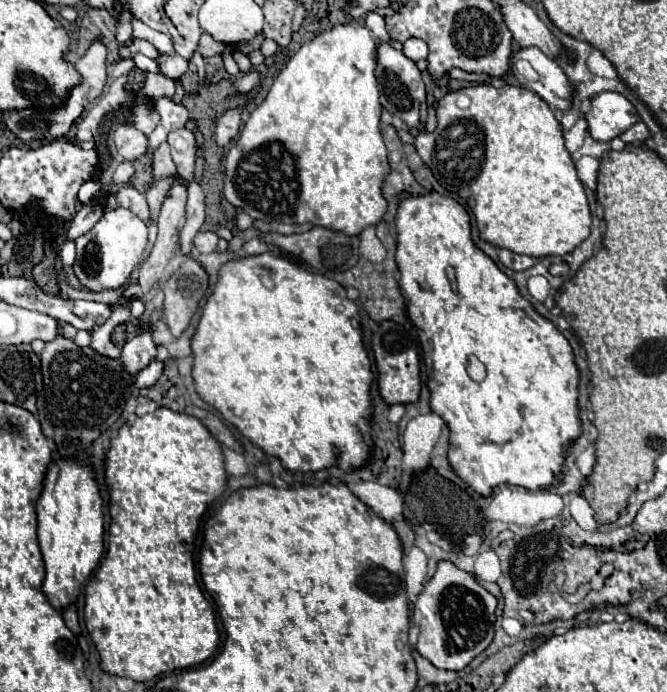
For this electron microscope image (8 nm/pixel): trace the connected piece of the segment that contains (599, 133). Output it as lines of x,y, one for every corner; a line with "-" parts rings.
618,92
596,96
596,100
592,100
592,110
584,118
588,120
592,138
600,142
610,142
640,120
634,104

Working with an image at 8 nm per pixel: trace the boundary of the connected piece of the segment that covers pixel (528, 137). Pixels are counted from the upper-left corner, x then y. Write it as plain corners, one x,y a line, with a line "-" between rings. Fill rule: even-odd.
476,84
476,86
468,86
456,92
448,92
440,102
438,102
438,126
434,132
430,134
418,134
416,136
416,150
420,154
420,158
424,160
424,164
432,170
434,178
452,194
458,194
460,198
466,200
466,204
472,208
474,216
476,216
476,224
480,230
480,238
500,246
500,248
508,248
516,254
526,254
532,258
544,258
544,256
562,256
572,252
576,246
580,246
580,242
584,242
590,236
590,206
588,206
588,198
584,192
584,184
578,178
574,160
570,156
570,152
564,146
564,134
562,134
562,126
554,114
554,110
532,90
528,88
520,88
520,86
502,86
502,88
494,88
490,84

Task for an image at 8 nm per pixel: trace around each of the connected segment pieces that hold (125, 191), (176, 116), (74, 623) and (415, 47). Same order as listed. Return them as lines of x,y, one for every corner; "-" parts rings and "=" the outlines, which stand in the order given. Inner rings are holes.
122,186
118,194
106,194
104,196
108,200
108,210
112,208
118,208
118,206
124,206
128,210
132,210
136,216
140,216
142,220
148,220
150,214
148,214
148,204
146,204
146,198
144,194
140,194
136,188
132,186
=
168,96
156,100
156,110
160,112
162,120
160,120
160,124
156,126
156,130
148,136
148,138
150,138
150,142
148,142
148,156
152,156
154,150
156,150
162,142
166,142
166,136
168,136
172,130
184,128
184,126
188,124
188,120
190,120
186,106
174,102
174,100
168,98
=
70,605
69,607
63,610
63,618
65,620
66,625
74,634
80,633
80,625
78,621
77,608
75,605
=
416,40
416,42
404,42
402,46
402,52
410,58
410,60
424,60
428,56
428,46
422,42
422,40

